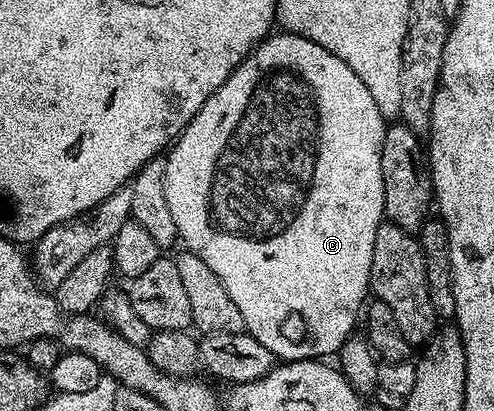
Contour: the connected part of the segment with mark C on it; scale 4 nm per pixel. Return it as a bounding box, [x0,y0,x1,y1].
[163,31,387,362]

